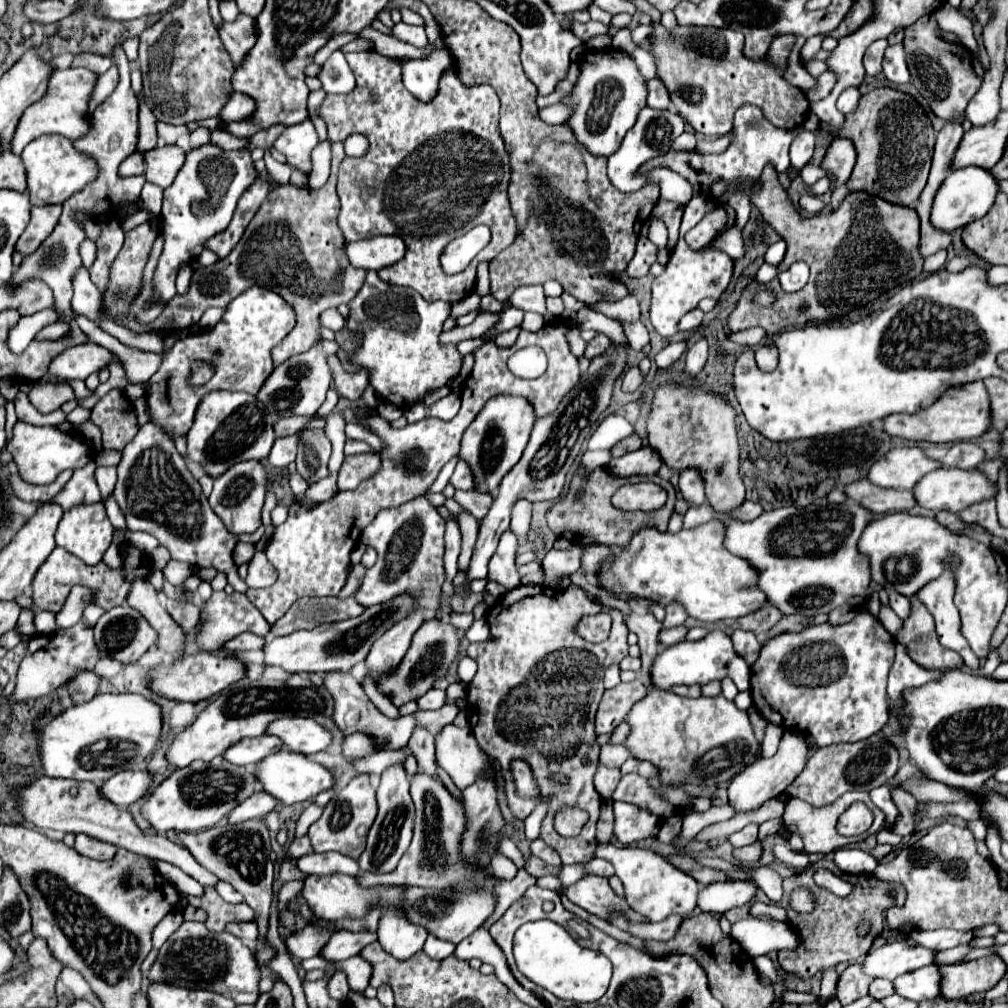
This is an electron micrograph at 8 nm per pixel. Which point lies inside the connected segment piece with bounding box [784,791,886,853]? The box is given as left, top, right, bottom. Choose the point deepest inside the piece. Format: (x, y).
(816, 825)

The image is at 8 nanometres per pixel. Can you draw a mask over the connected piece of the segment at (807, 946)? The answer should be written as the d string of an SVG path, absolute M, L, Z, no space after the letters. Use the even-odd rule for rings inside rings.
M820 859L818 863L812 863L806 871L800 871L788 879L784 879L784 897L780 901L780 905L786 909L788 913L788 925L792 927L794 933L798 933L798 947L790 949L790 951L780 951L778 957L780 957L780 967L786 971L786 973L792 973L796 977L812 977L816 971L822 971L821 988L819 994L819 1006L824 1007L828 1002L828 997L834 997L836 993L836 979L838 979L838 973L836 973L836 965L838 963L852 963L852 961L858 961L862 959L870 947L872 947L872 941L884 931L884 925L886 925L886 909L890 909L892 905L902 905L906 899L906 891L902 891L902 885L888 885L888 883L882 883L880 879L874 879L872 873L858 873L854 875L854 891L848 895L848 897L836 897L836 895L826 895L826 889L822 887L816 887L814 879L812 879L812 873L818 869L818 867L826 867L826 859ZM800 885L806 885L806 887L812 887L812 891L816 893L816 899L818 899L818 905L812 913L796 913L790 905L788 905L788 895L792 889L800 887ZM888 891L896 893L894 899L888 897ZM864 919L872 919L872 933L866 937L866 939L860 939L856 935L856 927L864 921Z

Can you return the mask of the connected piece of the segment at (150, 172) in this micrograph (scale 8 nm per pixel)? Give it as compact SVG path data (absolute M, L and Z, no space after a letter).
M164 145L148 151L144 159L146 159L146 173L144 173L146 181L166 189L172 185L178 171L182 169L186 153L176 145Z

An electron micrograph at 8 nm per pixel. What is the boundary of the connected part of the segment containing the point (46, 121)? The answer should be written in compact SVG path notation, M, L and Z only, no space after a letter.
M84 67L54 69L50 79L48 79L48 89L42 95L42 99L32 103L26 109L26 113L20 117L20 123L18 123L14 139L12 139L12 153L20 155L22 149L30 141L34 141L34 139L38 139L40 135L46 135L46 133L58 133L58 135L64 135L70 141L86 135L86 131L88 131L86 103L88 103L92 89L94 89L94 83L96 83L96 75L88 69L84 69Z

